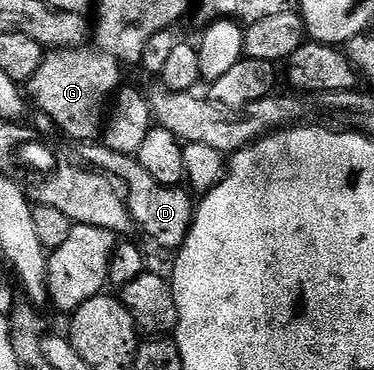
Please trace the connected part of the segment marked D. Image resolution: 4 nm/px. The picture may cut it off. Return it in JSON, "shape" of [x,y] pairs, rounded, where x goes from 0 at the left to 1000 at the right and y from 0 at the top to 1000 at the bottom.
{"shape":[[[241,384],[222,400],[230,403],[219,411],[217,441],[291,476],[332,511],[337,562],[348,570],[348,589],[358,597],[366,624],[380,624],[396,646],[414,649],[433,670],[484,670],[508,603],[519,595],[521,532],[495,505],[422,497],[417,481],[406,481],[406,470],[396,470],[396,459],[385,459],[385,449],[374,449],[361,424],[321,416],[283,397],[281,386]]]}

